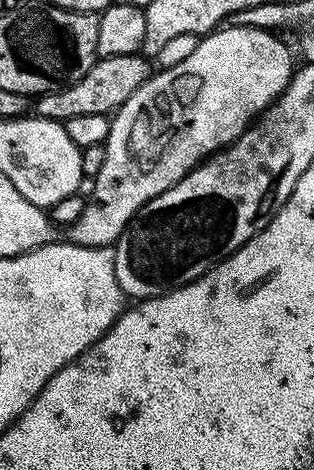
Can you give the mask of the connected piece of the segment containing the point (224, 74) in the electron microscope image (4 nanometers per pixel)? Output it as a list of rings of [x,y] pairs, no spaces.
[[[230,27],[215,29],[202,36],[197,49],[172,67],[162,68],[152,74],[125,105],[114,112],[105,146],[107,156],[101,173],[94,177],[96,184],[81,217],[69,228],[70,242],[82,247],[111,247],[118,243],[129,221],[153,197],[165,193],[181,177],[185,177],[217,151],[234,143],[263,110],[289,85],[297,63],[291,60],[291,51],[278,39],[278,34],[255,27]]]

